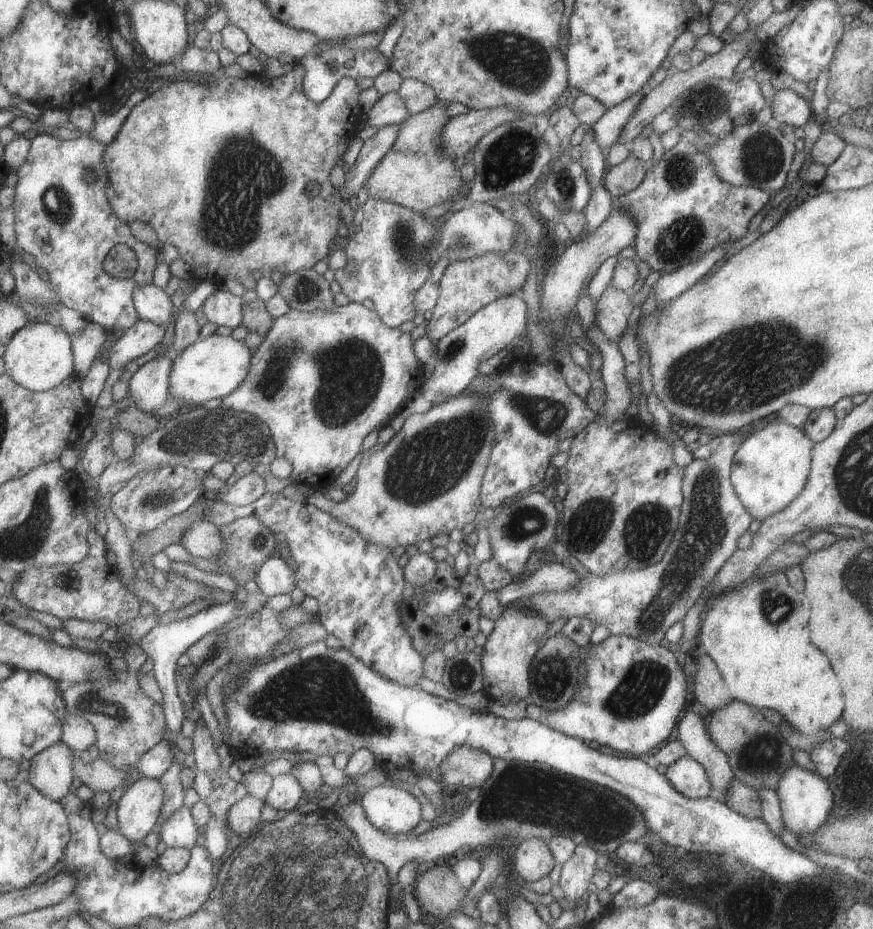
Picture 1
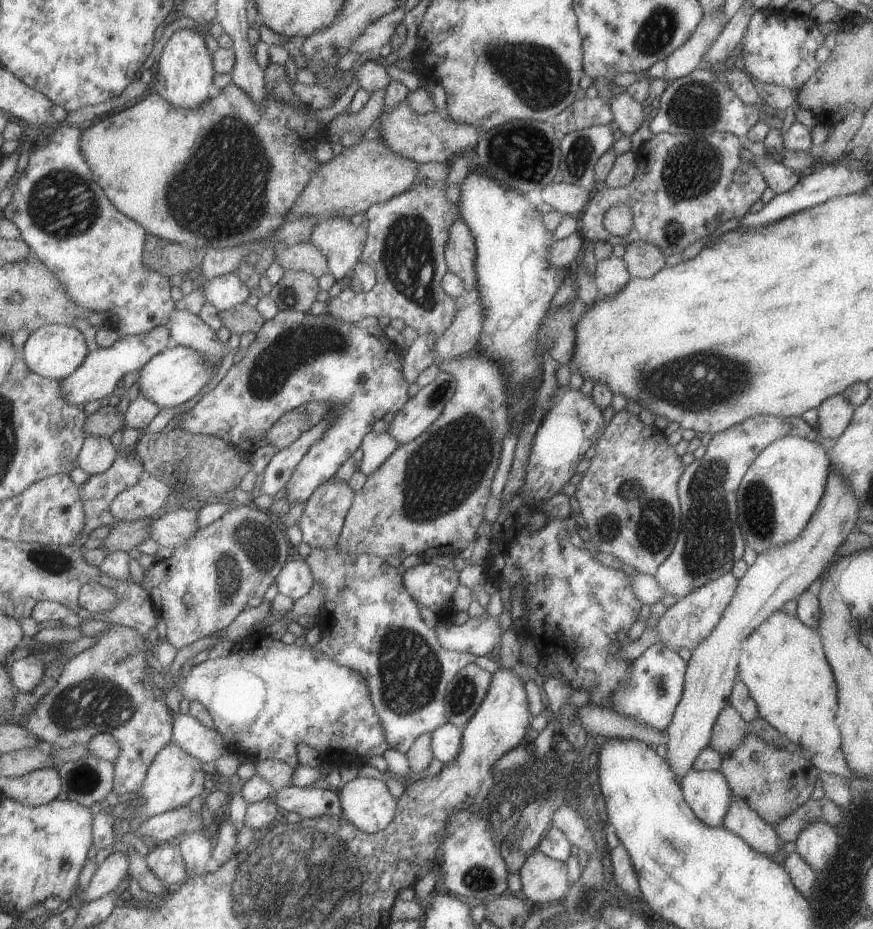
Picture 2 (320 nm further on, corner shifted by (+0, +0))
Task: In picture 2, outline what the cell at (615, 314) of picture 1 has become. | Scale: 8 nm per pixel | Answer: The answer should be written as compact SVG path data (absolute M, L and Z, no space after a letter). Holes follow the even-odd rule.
M612 254L596 262L594 281L601 296L606 297L619 292L622 286L628 284L629 279L629 271L621 257Z

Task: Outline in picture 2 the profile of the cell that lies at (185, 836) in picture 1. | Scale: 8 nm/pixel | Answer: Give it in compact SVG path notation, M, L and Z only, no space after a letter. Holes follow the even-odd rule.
M201 831L186 834L179 840L189 878L199 877L205 871L205 864L211 858L213 840Z

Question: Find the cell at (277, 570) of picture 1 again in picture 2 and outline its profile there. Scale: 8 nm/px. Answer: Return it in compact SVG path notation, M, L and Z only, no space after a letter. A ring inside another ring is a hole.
M293 560L283 565L275 582L279 593L295 601L309 592L314 578L304 560Z

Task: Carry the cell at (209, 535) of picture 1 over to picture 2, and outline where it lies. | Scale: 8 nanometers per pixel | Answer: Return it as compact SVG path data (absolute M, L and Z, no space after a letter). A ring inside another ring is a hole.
M183 507L175 512L153 516L152 538L160 545L174 549L189 540L199 529L195 526L197 508Z

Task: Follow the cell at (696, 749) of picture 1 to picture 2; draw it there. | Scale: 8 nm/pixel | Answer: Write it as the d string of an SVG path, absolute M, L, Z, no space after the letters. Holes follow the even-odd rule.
M733 794L730 807L723 820L722 826L742 838L755 852L768 857L781 853L784 842L780 840L773 826L761 820L746 802Z

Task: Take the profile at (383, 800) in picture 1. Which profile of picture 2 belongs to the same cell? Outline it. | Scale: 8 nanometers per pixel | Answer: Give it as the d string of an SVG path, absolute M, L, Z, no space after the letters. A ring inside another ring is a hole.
M356 776L335 791L340 800L342 816L364 833L384 829L395 814L397 798L388 791L387 782L381 779Z

